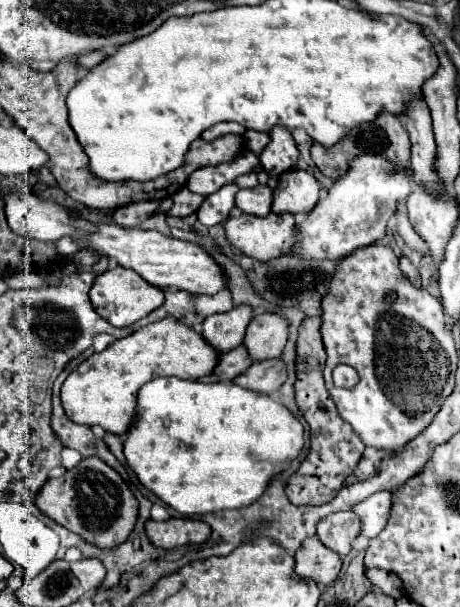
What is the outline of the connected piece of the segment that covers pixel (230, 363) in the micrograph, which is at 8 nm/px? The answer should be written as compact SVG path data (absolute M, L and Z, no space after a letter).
M238 346L238 348L218 356L218 364L214 368L214 374L218 376L220 382L232 382L238 374L248 370L250 364L252 362L250 362L250 356L246 354L246 348Z

